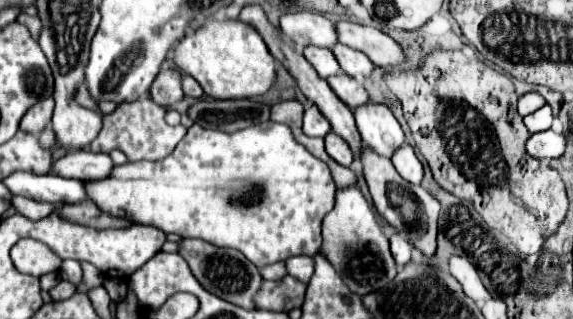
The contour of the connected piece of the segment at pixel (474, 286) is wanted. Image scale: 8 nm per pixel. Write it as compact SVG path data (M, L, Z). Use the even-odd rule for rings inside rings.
M451 257L449 267L451 267L451 263L453 263L453 271L451 271L451 273L453 273L453 277L461 283L465 295L471 297L475 303L483 303L483 301L491 299L491 293L483 287L483 283L481 283L475 267L469 265L469 263L467 263L467 265L461 265L459 261L467 261L467 259L465 259L465 257Z

